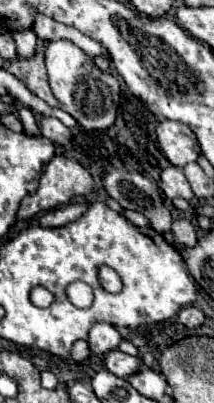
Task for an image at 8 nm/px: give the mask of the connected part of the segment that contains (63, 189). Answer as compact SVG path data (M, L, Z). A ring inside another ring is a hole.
M54 156L40 176L36 194L22 200L16 220L28 220L38 212L52 210L60 204L66 204L72 196L84 196L90 190L92 176L88 174L88 170L84 170L76 160Z

